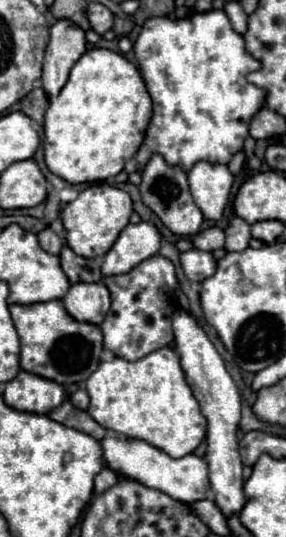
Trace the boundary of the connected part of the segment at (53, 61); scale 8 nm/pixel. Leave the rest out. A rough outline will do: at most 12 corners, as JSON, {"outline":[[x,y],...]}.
{"outline":[[70,20],[50,28],[42,88],[56,98],[86,52],[84,30]]}

